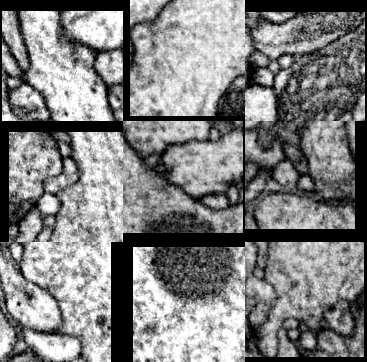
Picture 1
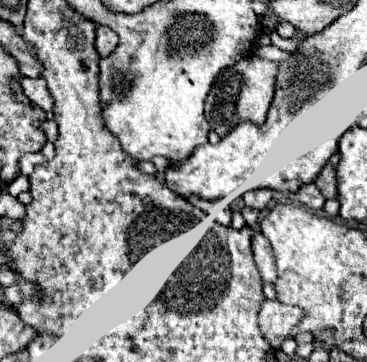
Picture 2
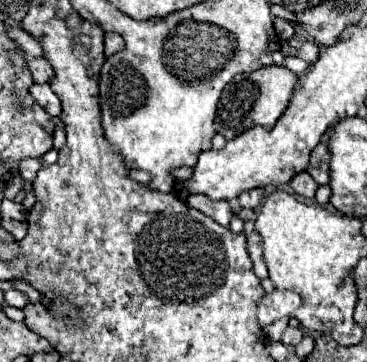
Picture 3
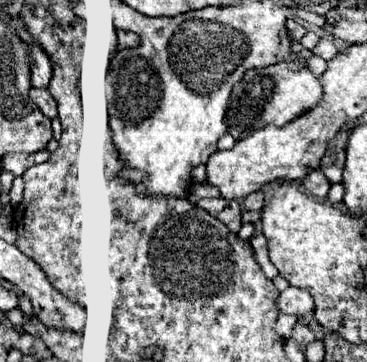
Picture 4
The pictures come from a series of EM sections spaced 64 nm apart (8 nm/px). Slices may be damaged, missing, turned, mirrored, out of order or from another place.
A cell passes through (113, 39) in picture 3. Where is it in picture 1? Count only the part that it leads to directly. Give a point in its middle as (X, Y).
(111, 66)

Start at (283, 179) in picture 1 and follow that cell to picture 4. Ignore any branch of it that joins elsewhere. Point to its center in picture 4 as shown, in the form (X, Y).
(317, 184)

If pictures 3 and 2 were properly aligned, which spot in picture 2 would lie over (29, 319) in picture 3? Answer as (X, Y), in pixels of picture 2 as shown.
(23, 312)

